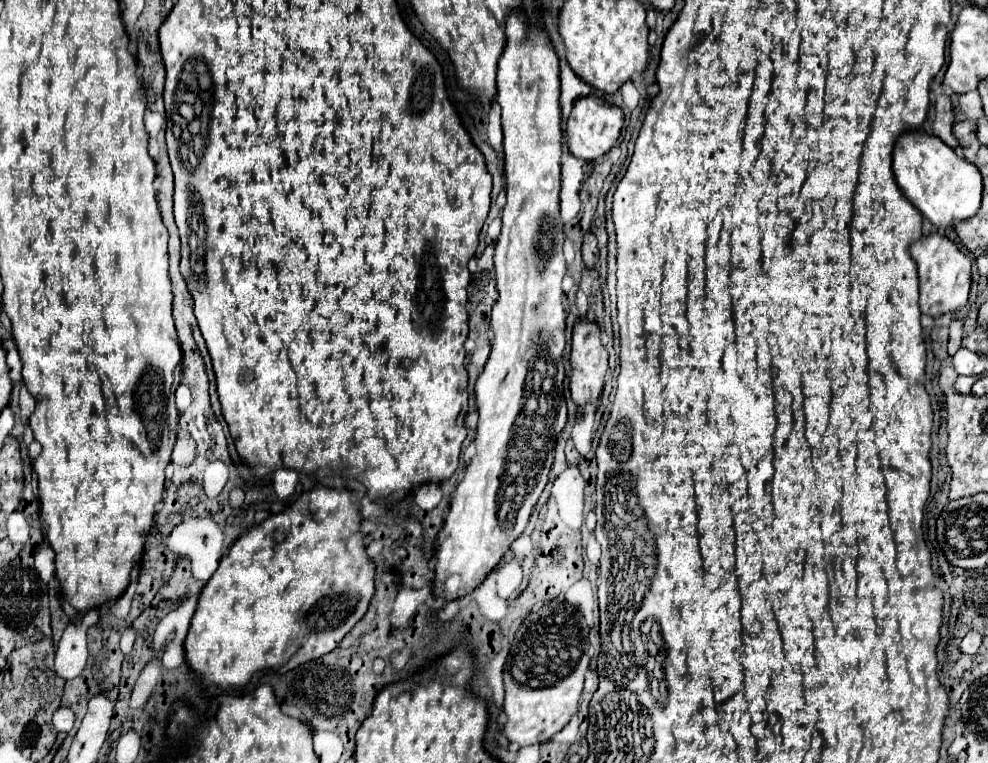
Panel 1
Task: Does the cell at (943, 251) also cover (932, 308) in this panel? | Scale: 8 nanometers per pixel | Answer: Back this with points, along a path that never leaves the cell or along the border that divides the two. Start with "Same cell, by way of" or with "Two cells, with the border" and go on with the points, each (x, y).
Same cell, by way of (942, 308)

